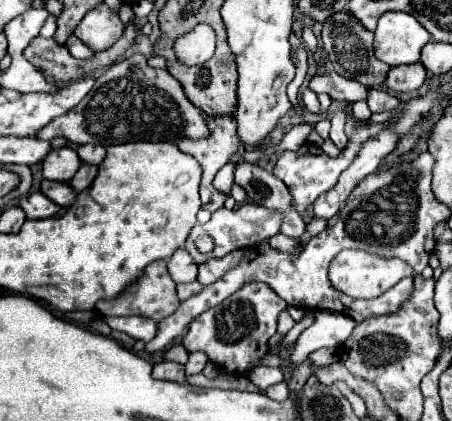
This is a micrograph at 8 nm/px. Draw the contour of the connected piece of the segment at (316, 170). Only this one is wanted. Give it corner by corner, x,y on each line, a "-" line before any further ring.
348,115
348,117
346,117
348,147
346,147
336,159
324,155
320,147
316,147
316,145
312,145
312,143
304,143
298,151
284,151
284,153
280,155
280,159
276,161
276,167
274,167
274,175
278,175
278,177
284,181
284,185
290,189
290,193
292,193
292,197
294,197
294,207
296,207
300,213
304,213
306,207
310,207
318,195
322,195
324,191
330,191
330,189
336,185
336,179
340,177
340,173
344,173
344,171
352,165
352,161
358,157
360,147
362,147
368,139
376,137
380,131
386,131
386,129
392,129
392,125
390,125
388,121
376,123
376,125
360,125
358,119
354,119
352,115

